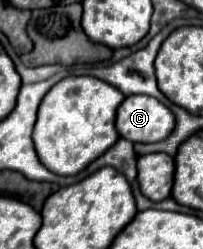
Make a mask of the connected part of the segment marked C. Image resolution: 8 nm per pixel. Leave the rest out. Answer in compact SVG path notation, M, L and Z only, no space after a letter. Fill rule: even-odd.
M130 95L116 111L116 129L134 143L144 143L144 139L162 141L174 129L174 115L150 95Z

